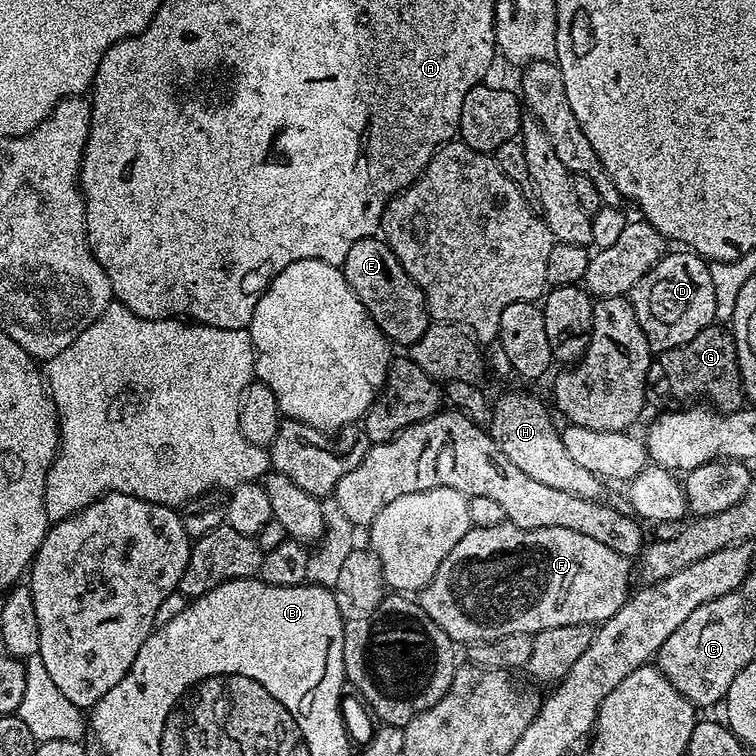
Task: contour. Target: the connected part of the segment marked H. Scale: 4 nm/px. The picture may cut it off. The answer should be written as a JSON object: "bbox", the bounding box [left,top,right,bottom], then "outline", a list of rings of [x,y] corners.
{"bbox":[490,392,600,500],"outline":[[[504,392],[491,405],[492,419],[490,435],[494,443],[530,478],[551,486],[553,490],[566,490],[578,498],[600,500],[600,477],[590,474],[590,470],[578,466],[570,453],[562,446],[562,438],[556,424],[552,421],[553,413],[536,396],[528,392]]]}

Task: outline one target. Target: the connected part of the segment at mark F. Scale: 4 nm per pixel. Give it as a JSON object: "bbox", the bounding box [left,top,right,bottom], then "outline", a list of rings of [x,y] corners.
{"bbox":[418,522,632,646],"outline":[[[507,522],[498,526],[472,527],[462,542],[442,558],[438,574],[420,589],[418,603],[428,617],[460,646],[484,644],[523,632],[535,634],[554,626],[599,626],[628,600],[628,583],[632,580],[628,564],[629,557],[620,556],[610,550],[610,546],[602,546],[602,542],[594,542],[594,538],[586,538],[586,534],[578,534],[578,530],[520,528]]]}

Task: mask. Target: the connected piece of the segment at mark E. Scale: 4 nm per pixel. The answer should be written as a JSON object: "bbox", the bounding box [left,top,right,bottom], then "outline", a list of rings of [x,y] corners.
{"bbox":[342,238,430,346],"outline":[[[382,238],[354,242],[342,267],[346,282],[350,282],[350,290],[358,294],[370,318],[374,318],[374,322],[393,345],[409,346],[421,340],[430,325],[428,304],[424,301],[422,290],[406,274],[402,262],[398,262],[388,243]]]}

